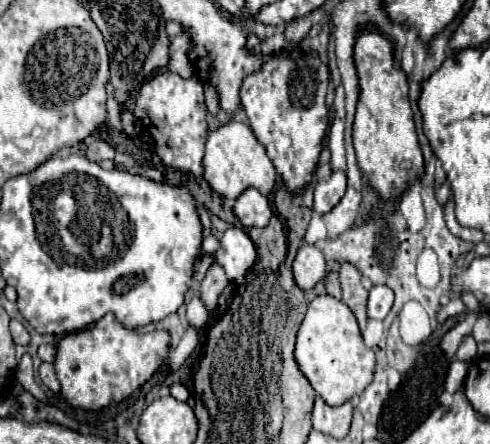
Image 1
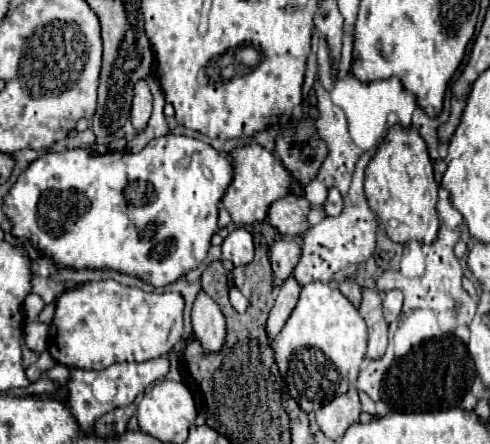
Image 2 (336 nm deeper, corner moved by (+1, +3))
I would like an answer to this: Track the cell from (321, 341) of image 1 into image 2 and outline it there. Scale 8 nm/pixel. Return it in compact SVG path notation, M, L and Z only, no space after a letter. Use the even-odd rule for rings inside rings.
M311 282L301 288L299 302L273 346L289 394L305 412L315 412L331 398L345 394L349 384L357 380L367 350L367 326L357 308L335 286Z

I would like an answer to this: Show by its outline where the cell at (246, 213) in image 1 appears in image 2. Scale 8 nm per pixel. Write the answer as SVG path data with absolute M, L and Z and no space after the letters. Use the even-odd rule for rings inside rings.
M283 196L275 200L269 206L267 222L277 228L283 236L295 236L295 234L305 234L309 228L307 222L309 214L309 202L303 196Z

